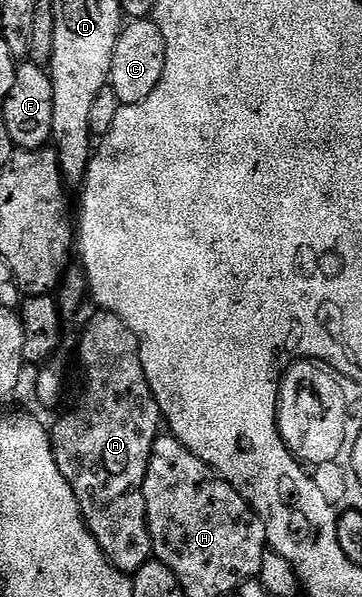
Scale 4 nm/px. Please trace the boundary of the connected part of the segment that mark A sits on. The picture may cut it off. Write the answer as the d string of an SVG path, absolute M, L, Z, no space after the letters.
M100 308L92 312L81 334L81 374L85 383L73 410L51 426L53 455L63 480L75 492L85 527L95 536L109 563L132 576L153 558L143 480L163 419L143 372L135 332L115 312Z

